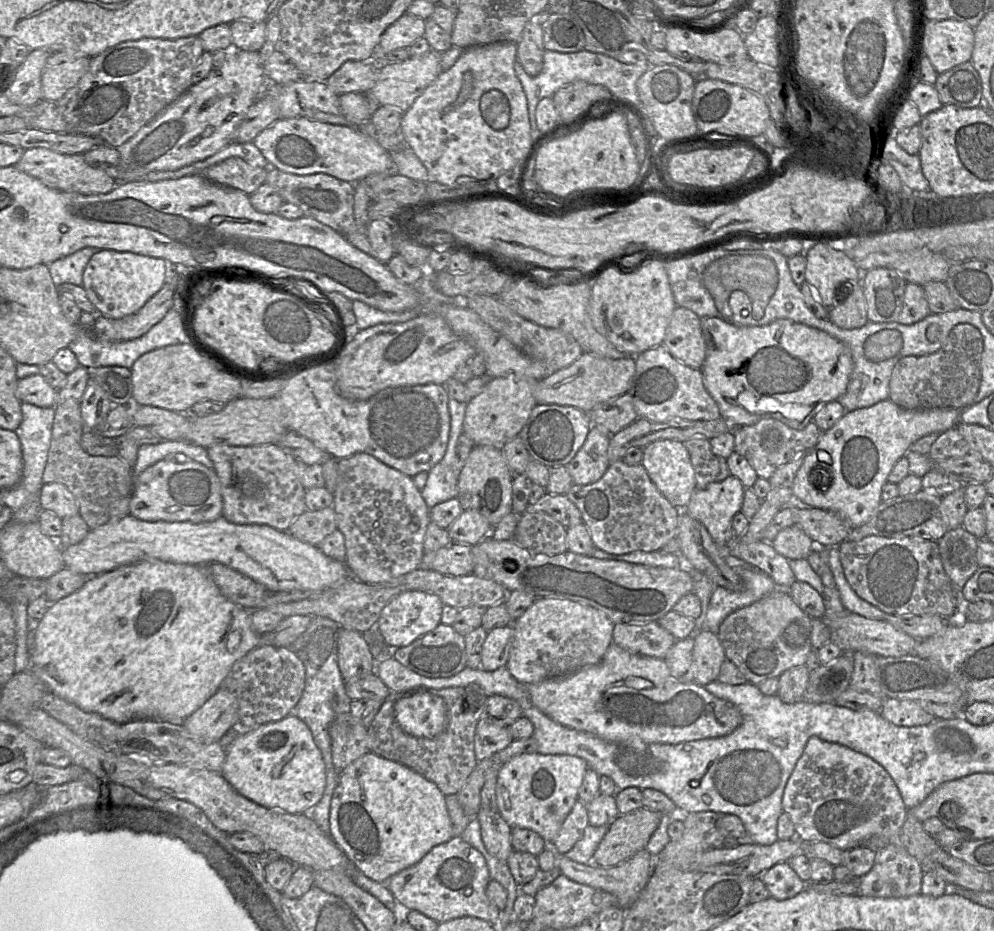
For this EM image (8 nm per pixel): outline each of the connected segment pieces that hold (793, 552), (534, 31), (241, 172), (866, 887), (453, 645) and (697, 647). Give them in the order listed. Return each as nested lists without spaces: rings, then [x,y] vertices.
[[[796,525],[781,530],[772,542],[775,551],[788,560],[807,559],[818,546]]]
[[[548,10],[533,15],[526,23],[517,43],[517,60],[527,74],[538,75],[543,68],[545,47],[543,44],[543,24],[550,16]]]
[[[230,157],[206,168],[200,175],[213,183],[250,195],[265,183],[268,171],[269,168],[253,167],[239,157]]]
[[[887,846],[876,852],[871,870],[858,881],[855,895],[904,898],[921,893],[924,870],[902,846]]]
[[[443,623],[410,645],[392,649],[392,657],[403,666],[427,678],[451,677],[467,666],[464,636],[457,633],[451,625]]]
[[[702,630],[694,635],[693,659],[695,683],[705,687],[717,680],[726,656],[716,634]]]

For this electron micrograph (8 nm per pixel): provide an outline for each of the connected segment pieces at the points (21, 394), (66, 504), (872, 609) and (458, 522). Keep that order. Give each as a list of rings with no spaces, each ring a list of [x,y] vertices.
[[[40,374],[18,379],[16,397],[21,402],[38,407],[47,408],[57,405],[57,390],[48,384]]]
[[[60,483],[43,484],[39,501],[41,510],[50,511],[61,519],[79,514],[79,506],[74,495]]]
[[[838,546],[829,547],[828,558],[829,566],[839,592],[840,600],[846,611],[858,614],[867,619],[886,620],[887,613],[861,599],[849,585],[845,578],[843,567],[840,561]]]
[[[463,510],[447,528],[453,543],[475,545],[489,535],[492,525],[477,510]]]

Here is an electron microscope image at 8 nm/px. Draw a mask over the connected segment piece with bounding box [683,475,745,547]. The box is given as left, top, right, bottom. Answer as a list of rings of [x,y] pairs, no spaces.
[[[729,476],[721,482],[695,489],[689,503],[683,509],[691,518],[699,521],[720,547],[727,547],[735,537],[732,520],[742,507],[745,487],[741,481]]]

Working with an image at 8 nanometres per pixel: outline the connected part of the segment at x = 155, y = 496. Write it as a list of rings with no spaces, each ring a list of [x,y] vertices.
[[[187,457],[168,458],[134,476],[129,515],[149,522],[212,522],[222,516],[221,485],[214,469]]]

